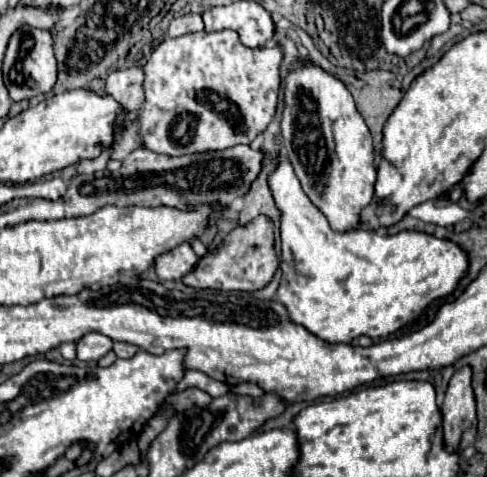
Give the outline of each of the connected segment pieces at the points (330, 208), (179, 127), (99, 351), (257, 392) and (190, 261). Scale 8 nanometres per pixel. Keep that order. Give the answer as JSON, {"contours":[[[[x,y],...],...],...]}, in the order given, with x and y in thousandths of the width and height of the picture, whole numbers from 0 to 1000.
{"contours":[[[[606,128],[581,187],[581,308],[622,400],[671,455],[680,480],[717,484],[737,476],[737,442],[766,417],[770,346],[762,279],[729,229],[717,187],[639,128]]],[[[458,61],[458,65],[446,65],[446,69],[421,69],[421,65],[409,65],[409,69],[388,69],[388,73],[372,73],[372,78],[359,78],[359,82],[339,82],[331,86],[326,99],[314,103],[314,111],[306,115],[302,132],[294,136],[298,140],[298,220],[290,229],[290,287],[294,287],[294,304],[318,321],[335,321],[335,325],[392,325],[392,321],[421,321],[421,317],[458,317],[458,312],[470,312],[470,308],[483,308],[483,304],[511,304],[561,249],[565,241],[565,229],[569,229],[569,191],[573,191],[573,178],[577,178],[577,166],[573,166],[573,136],[577,136],[577,103],[565,94],[565,99],[548,99],[548,103],[511,103],[503,94],[495,94],[491,78],[483,65],[474,61]]],[[[179,698],[158,715],[158,753],[203,757],[232,732],[232,711],[211,698]]],[[[491,803],[474,820],[495,824],[495,828],[520,828],[520,832],[536,832],[540,828],[540,816],[532,807],[524,807],[524,803]]],[[[372,509],[368,518],[351,522],[339,535],[326,535],[318,543],[318,568],[322,581],[331,589],[347,589],[347,585],[372,585],[376,577],[384,577],[400,556],[405,556],[405,535],[392,522],[388,509]]]]}

